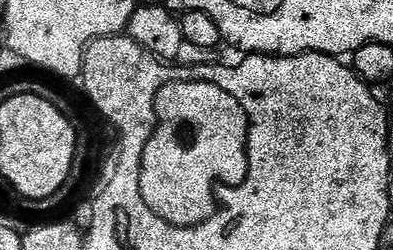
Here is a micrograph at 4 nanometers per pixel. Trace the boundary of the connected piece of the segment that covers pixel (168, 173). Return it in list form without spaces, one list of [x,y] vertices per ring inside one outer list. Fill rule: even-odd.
[[[177,80],[168,81],[163,87],[159,89],[157,96],[155,97],[155,113],[156,122],[154,126],[154,133],[148,143],[141,147],[141,161],[139,167],[137,167],[137,184],[140,187],[140,195],[142,195],[147,207],[151,208],[151,211],[155,212],[157,218],[163,219],[169,225],[173,225],[177,228],[189,228],[191,226],[201,225],[212,217],[217,210],[217,186],[218,185],[233,188],[241,185],[245,182],[247,171],[249,170],[249,154],[248,154],[248,129],[249,120],[246,117],[246,112],[243,111],[242,104],[230,92],[223,90],[221,87],[215,86],[213,83],[203,83],[201,80]],[[183,128],[189,128],[193,131],[193,137],[191,143],[185,143],[181,140],[179,130]]]

